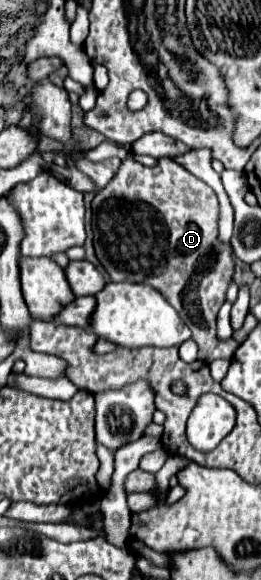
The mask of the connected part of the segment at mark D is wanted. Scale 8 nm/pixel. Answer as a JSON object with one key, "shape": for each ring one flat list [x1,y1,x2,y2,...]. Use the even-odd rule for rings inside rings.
{"shape":[[162,157,154,169,134,159,124,159,118,175,110,181,110,185,96,193,92,201,92,213,96,257,108,271,110,279,146,283,162,291,162,295,166,295,166,299,178,311,182,321,190,327,192,339,198,345,198,359,232,359,238,343,234,339,216,339,216,315,222,303,226,301,226,291,234,277,234,261,230,243,222,243,218,239,220,209,212,187,208,187,204,181,200,181,168,157]]}

